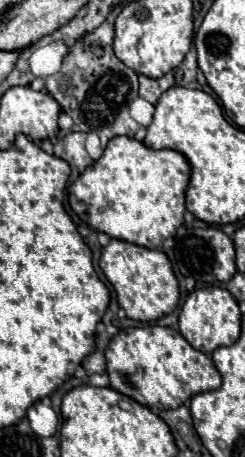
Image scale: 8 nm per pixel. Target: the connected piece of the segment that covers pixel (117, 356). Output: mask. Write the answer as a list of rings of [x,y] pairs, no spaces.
[[[140,326],[118,332],[106,348],[106,372],[110,376],[110,388],[156,412],[178,408],[192,396],[216,390],[222,384],[212,358],[192,348],[178,330],[166,326]]]

